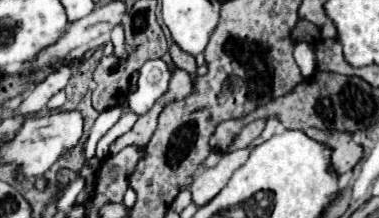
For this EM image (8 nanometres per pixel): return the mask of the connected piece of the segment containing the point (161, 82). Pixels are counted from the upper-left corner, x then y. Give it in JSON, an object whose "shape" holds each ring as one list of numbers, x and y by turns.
{"shape":[[153,59,147,61,139,69,139,79,137,79,137,89,127,95,127,111,145,115,159,97,169,89,169,81,173,77,175,67,165,63,163,59]]}

